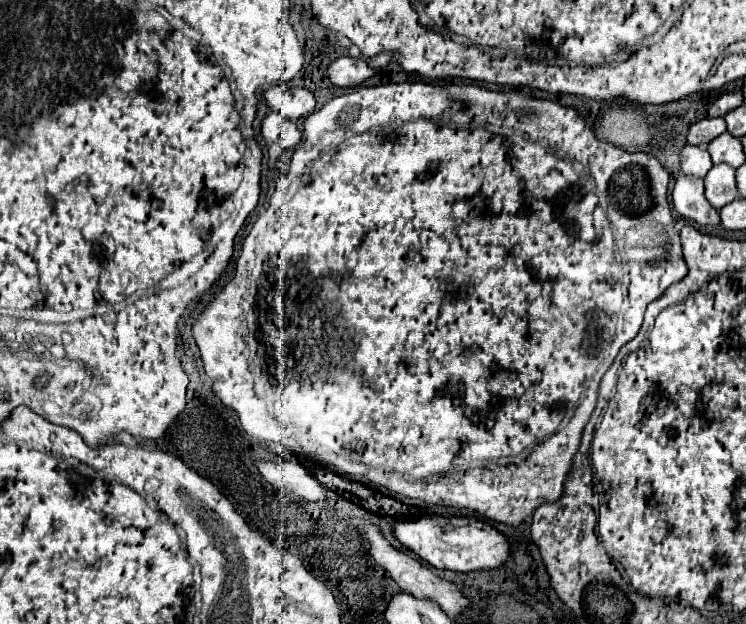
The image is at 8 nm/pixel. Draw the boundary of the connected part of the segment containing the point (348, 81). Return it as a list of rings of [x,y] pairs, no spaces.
[[[341,56],[341,60],[335,60],[327,68],[327,76],[335,86],[343,88],[355,88],[367,78],[371,78],[375,70],[367,66],[365,60],[361,58],[351,58],[351,56]]]

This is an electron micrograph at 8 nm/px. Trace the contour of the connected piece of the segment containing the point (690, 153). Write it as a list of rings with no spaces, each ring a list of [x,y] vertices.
[[[687,144],[681,154],[681,172],[683,174],[691,174],[691,176],[699,176],[699,178],[705,178],[705,174],[711,170],[713,162],[709,158],[709,152],[701,146],[691,146]]]

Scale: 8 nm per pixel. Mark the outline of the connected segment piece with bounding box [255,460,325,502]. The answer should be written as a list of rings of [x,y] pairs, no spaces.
[[[255,460],[255,468],[261,478],[265,478],[277,490],[289,490],[309,502],[319,502],[325,498],[325,488],[299,462]]]

